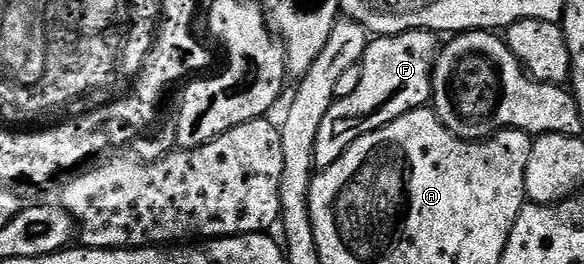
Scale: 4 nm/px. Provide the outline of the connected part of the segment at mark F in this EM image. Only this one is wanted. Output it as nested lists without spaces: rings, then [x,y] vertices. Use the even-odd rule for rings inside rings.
[[[412,29],[390,37],[374,36],[366,47],[365,53],[361,56],[359,62],[361,78],[355,91],[351,91],[351,95],[346,97],[336,98],[333,105],[323,115],[323,121],[319,123],[317,142],[313,145],[316,164],[321,167],[329,165],[345,152],[345,148],[355,138],[383,128],[387,123],[403,116],[404,113],[409,113],[412,109],[428,106],[433,96],[433,63],[437,60],[438,52],[438,38],[427,29]]]

